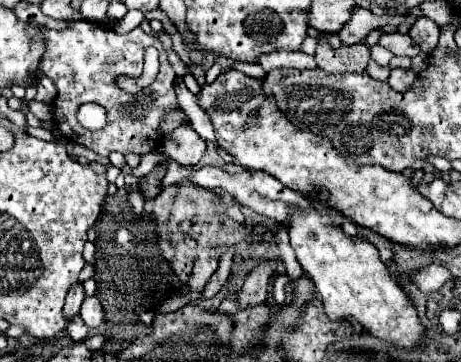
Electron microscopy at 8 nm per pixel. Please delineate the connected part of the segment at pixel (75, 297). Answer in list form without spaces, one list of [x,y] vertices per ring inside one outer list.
[[[75,283],[75,287],[71,287],[71,291],[67,293],[67,299],[65,299],[65,307],[63,307],[63,317],[65,317],[65,323],[69,323],[77,313],[79,313],[79,307],[85,299],[85,291],[83,291],[83,285],[81,283]]]

